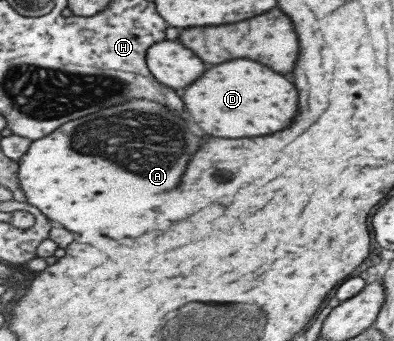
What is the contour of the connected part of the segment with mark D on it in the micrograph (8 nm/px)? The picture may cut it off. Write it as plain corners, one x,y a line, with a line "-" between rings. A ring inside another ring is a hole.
233,59
215,65
201,81
185,91
185,103
209,135
241,139
273,135
291,127
299,113
299,91
293,81
251,59

